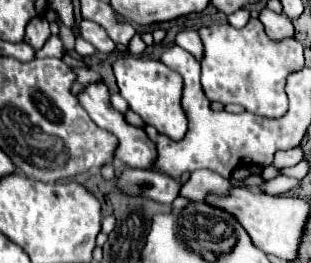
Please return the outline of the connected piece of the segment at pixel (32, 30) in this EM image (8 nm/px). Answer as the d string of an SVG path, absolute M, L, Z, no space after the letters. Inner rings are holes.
M37 16L33 18L29 24L27 24L27 34L25 34L25 40L27 44L31 44L35 50L39 50L47 38L52 34L59 34L59 25L56 22L47 22L43 16ZM50 24L50 30L49 30Z

